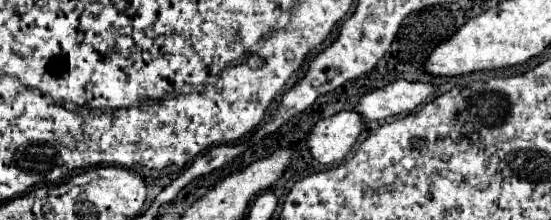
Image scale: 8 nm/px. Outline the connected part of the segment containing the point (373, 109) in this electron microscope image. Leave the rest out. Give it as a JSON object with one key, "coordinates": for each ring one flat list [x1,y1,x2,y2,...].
{"coordinates":[[398,79,394,83,388,83,382,89,376,89,372,93,366,93,356,111,362,113,366,121,380,121,388,119,398,113,408,113,422,105,432,93,436,93,436,85,422,83,422,81,406,81]]}

